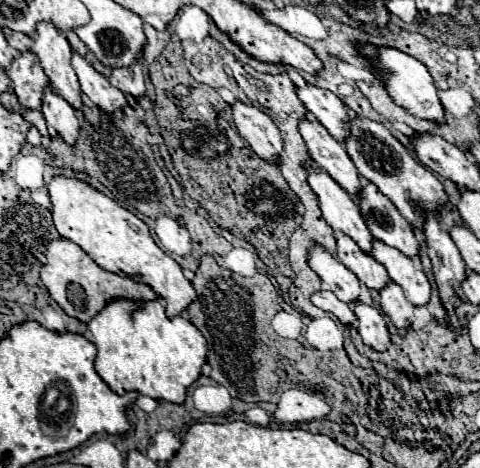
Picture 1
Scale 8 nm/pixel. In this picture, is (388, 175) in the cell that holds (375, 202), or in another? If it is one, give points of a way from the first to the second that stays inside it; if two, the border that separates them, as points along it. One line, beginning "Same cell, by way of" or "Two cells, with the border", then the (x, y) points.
Two cells, with the border (364, 182), (371, 182), (376, 186), (396, 206), (398, 212), (406, 218), (414, 231)

